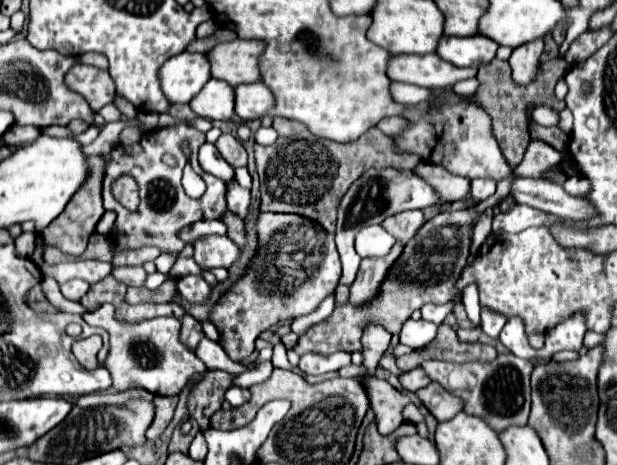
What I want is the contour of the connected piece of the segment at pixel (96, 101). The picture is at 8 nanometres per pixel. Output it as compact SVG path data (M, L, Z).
M74 64L72 70L68 70L68 74L64 76L64 82L72 92L80 94L94 112L98 112L106 104L112 104L116 94L110 74L96 66Z

